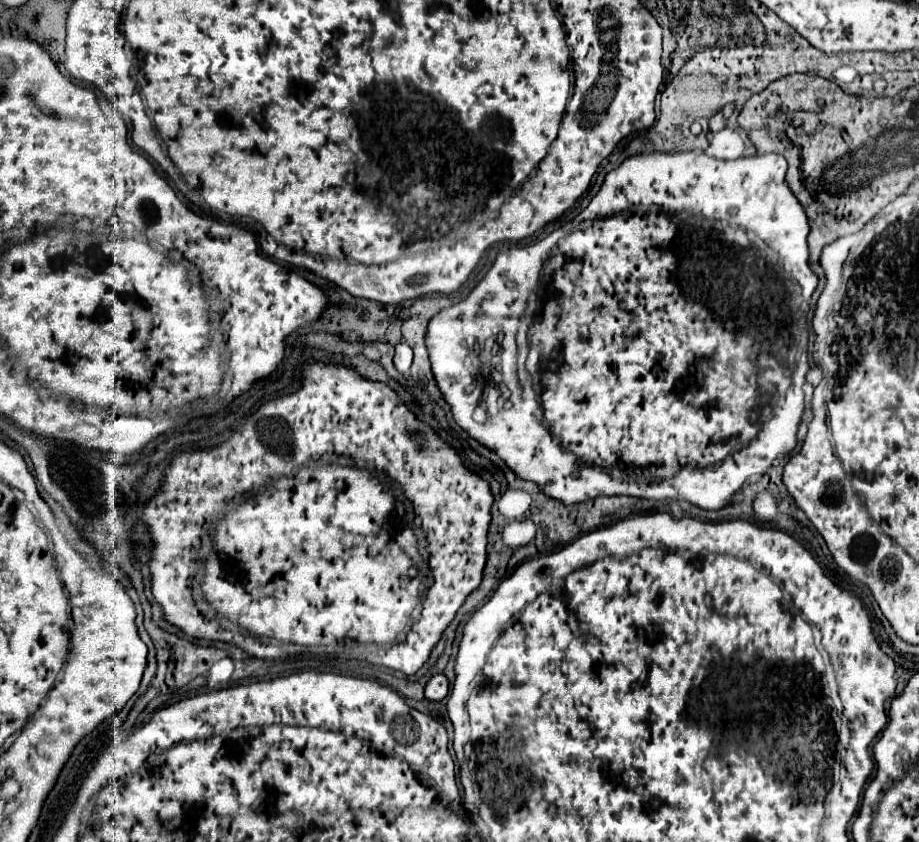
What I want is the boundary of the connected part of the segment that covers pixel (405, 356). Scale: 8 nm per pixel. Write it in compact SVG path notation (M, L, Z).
M406 343L396 345L396 355L394 355L394 367L400 373L406 373L412 363L412 349Z

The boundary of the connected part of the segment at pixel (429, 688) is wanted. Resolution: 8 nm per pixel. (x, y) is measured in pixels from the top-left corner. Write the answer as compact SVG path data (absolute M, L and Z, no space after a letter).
M438 673L426 683L426 699L442 701L446 695L448 695L448 679L446 679L446 675Z

